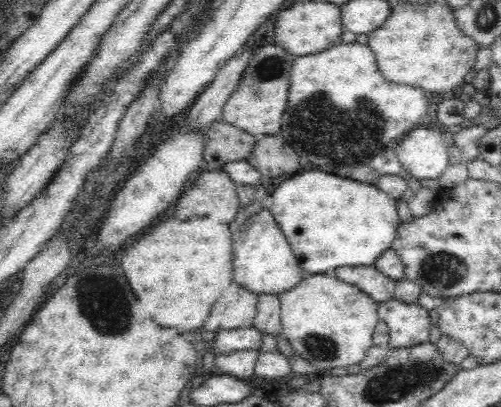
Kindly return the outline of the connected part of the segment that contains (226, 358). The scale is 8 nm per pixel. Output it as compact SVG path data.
M235 350L215 355L215 368L221 368L219 372L224 375L234 376L241 379L254 379L254 369L258 351Z

